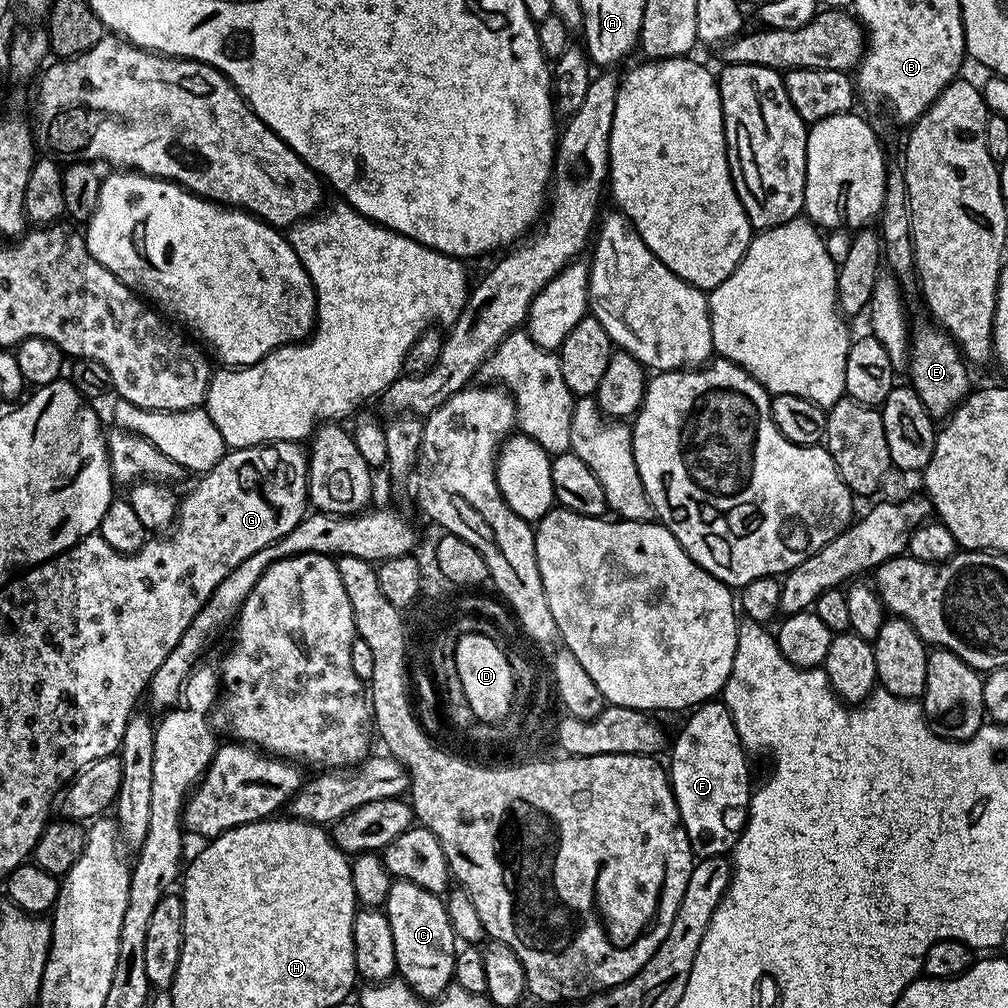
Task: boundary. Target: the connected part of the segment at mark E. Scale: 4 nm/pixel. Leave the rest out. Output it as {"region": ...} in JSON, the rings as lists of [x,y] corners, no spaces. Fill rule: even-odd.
{"region":[[[935,323],[920,324],[911,329],[910,351],[906,375],[909,376],[910,386],[918,394],[922,406],[926,406],[929,416],[947,418],[967,397],[970,391],[968,385],[968,368],[964,353],[959,344]]]}

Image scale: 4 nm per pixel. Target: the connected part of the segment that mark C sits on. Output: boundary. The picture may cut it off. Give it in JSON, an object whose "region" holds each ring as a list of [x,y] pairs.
{"region":[[[397,880],[390,886],[383,911],[394,934],[394,954],[399,979],[404,980],[424,1001],[435,1000],[453,983],[458,941],[448,916],[447,903],[441,897],[414,886],[414,882]]]}

